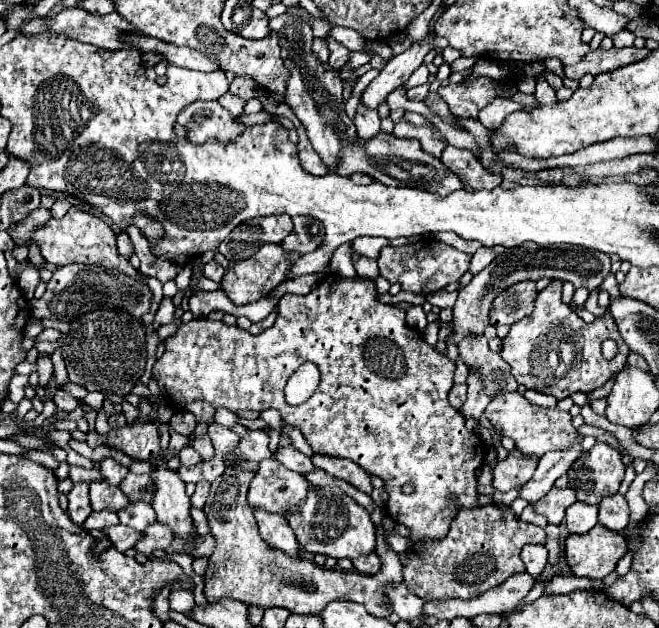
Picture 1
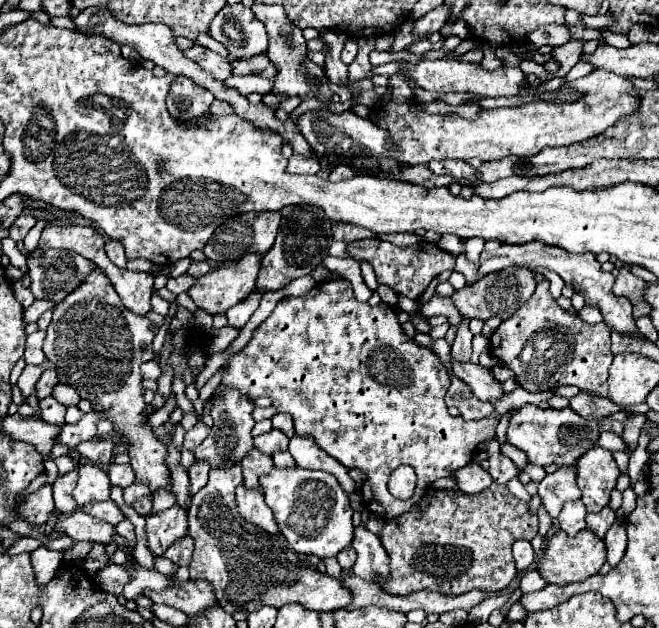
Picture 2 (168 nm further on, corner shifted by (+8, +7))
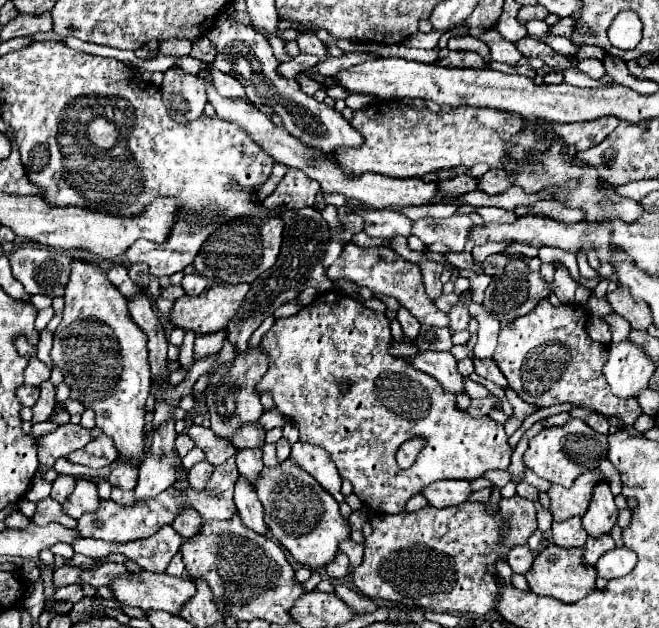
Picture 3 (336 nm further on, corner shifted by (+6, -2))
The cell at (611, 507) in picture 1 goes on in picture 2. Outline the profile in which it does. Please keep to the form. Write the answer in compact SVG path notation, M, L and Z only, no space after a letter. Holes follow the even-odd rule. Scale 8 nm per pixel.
M605 507L599 513L589 513L587 515L587 529L603 539L605 533L609 531L609 527L613 525L613 521L615 521L615 513L609 507Z

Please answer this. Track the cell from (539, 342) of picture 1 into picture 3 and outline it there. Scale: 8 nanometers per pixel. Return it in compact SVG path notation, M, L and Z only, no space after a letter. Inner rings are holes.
M549 298L541 300L533 312L509 322L499 332L499 344L493 360L501 368L509 386L529 404L547 408L561 402L593 408L601 414L619 416L625 424L633 424L641 414L639 402L621 400L611 394L603 376L603 366L609 360L609 348L593 342L585 332L589 316L577 304L553 306Z

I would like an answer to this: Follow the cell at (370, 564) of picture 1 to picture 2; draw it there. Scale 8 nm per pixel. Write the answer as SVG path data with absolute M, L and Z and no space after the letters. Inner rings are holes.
M347 547L347 549L343 549L339 555L337 555L337 561L339 561L339 565L347 571L347 569L351 569L353 567L353 563L355 563L355 549L353 547Z

